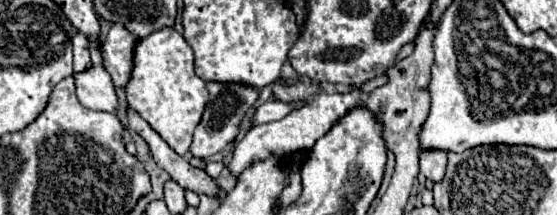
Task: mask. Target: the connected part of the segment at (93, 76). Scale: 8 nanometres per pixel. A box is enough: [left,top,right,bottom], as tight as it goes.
[74,41,118,113]

